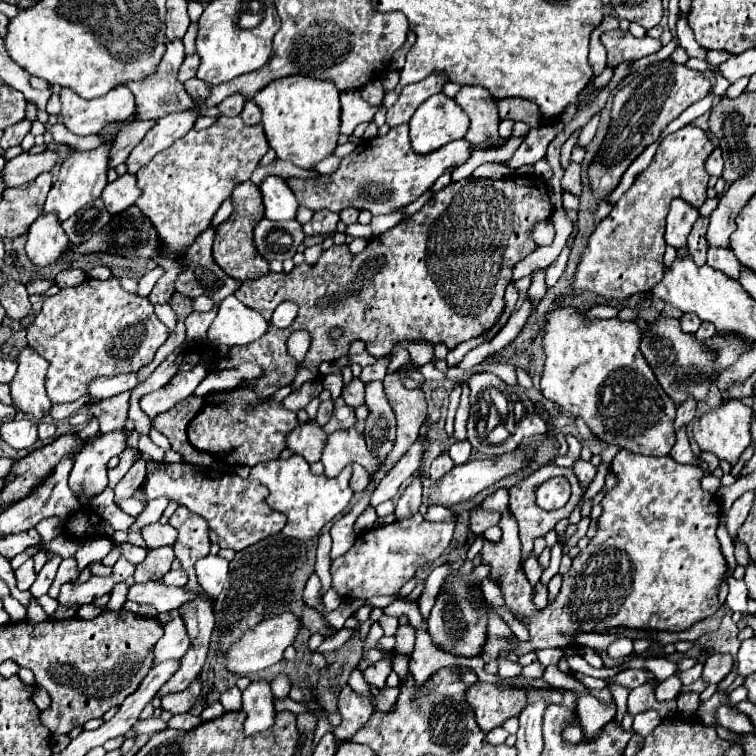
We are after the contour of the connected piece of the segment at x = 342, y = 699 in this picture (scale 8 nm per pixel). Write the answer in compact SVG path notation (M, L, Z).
M345 686L339 694L339 714L343 716L343 722L333 730L333 736L337 740L345 740L353 738L353 734L369 720L373 706L367 698L361 698L349 686Z

